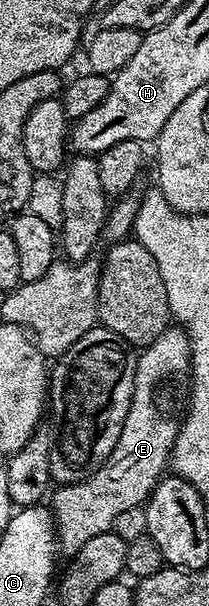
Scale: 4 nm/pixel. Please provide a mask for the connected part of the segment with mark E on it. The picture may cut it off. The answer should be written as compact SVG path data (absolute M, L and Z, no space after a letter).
M181 327L166 328L151 345L145 346L137 354L137 358L132 403L128 407L128 415L124 419L124 427L120 431L120 439L116 439L112 455L108 455L106 462L88 479L53 490L52 512L56 526L56 545L66 555L80 551L80 547L84 547L88 539L96 539L96 535L111 532L116 518L122 512L132 511L132 507L142 505L149 498L170 465L170 452L174 450L174 440L190 396L190 340L186 338L186 330Z

